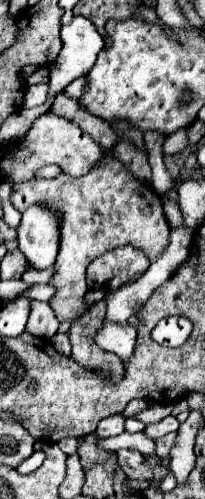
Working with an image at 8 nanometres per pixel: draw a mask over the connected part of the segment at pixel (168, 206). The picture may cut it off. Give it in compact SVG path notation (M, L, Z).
M159 195L159 197L161 197L163 213L165 213L165 217L167 217L169 225L171 225L173 229L175 229L175 227L183 227L183 223L181 223L181 211L179 211L177 203L175 203L175 201L167 201L167 199L165 199L165 195Z

